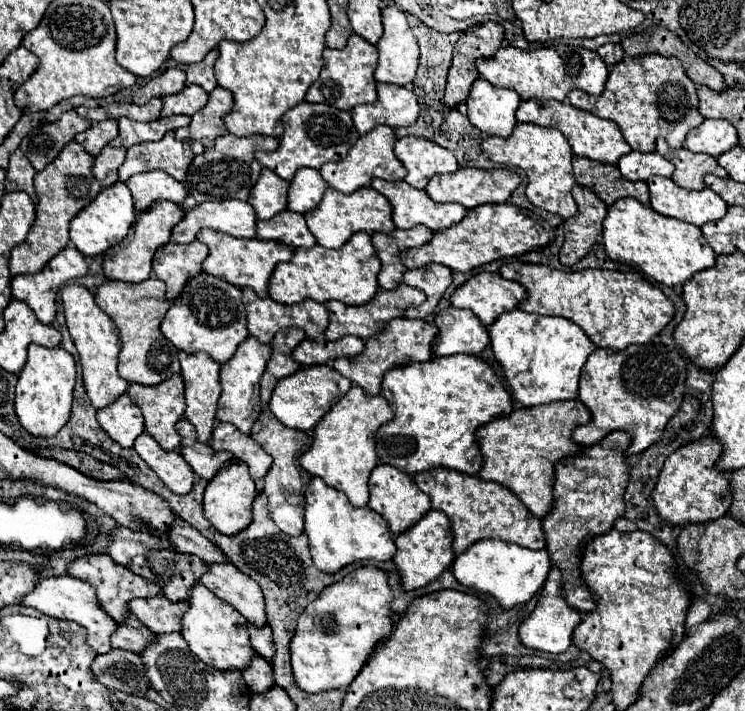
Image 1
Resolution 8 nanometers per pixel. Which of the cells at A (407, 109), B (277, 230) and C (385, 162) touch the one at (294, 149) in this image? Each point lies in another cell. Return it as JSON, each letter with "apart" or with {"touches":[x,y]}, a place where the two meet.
{"A":{"touches":[353,122]},"B":"apart","C":{"touches":[342,158]}}

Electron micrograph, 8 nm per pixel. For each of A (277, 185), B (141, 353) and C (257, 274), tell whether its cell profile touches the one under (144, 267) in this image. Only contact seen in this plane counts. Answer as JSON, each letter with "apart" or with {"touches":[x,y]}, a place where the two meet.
{"A":"apart","B":{"touches":[129,282]},"C":"apart"}

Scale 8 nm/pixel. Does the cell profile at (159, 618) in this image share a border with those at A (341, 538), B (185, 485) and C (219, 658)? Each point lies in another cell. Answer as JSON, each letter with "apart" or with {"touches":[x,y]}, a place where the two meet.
{"A":"apart","B":"apart","C":{"touches":[182,614]}}

